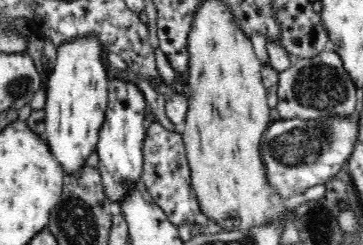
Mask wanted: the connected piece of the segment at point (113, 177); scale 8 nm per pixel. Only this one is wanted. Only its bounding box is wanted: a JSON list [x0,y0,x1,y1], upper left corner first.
[97,76,146,206]

